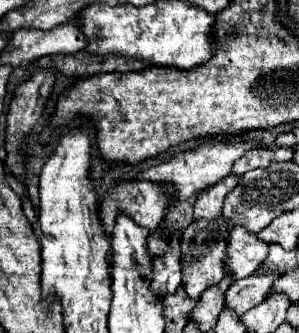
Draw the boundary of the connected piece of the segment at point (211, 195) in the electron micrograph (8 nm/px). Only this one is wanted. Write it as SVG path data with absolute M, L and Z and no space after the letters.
M229 174L221 182L209 186L205 192L201 192L201 196L195 202L195 220L217 218L223 210L225 196L235 188L235 182L239 182L239 176Z

